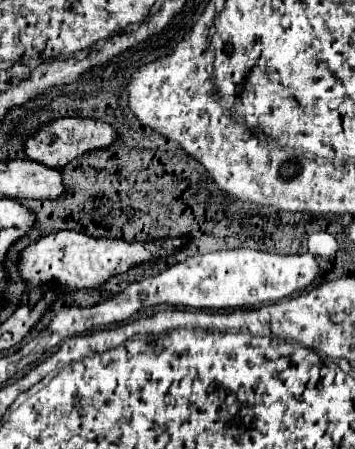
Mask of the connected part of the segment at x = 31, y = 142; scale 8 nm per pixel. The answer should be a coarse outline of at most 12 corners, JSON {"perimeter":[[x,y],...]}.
{"perimeter":[[61,117],[27,135],[33,161],[63,167],[117,133],[103,121]]}

